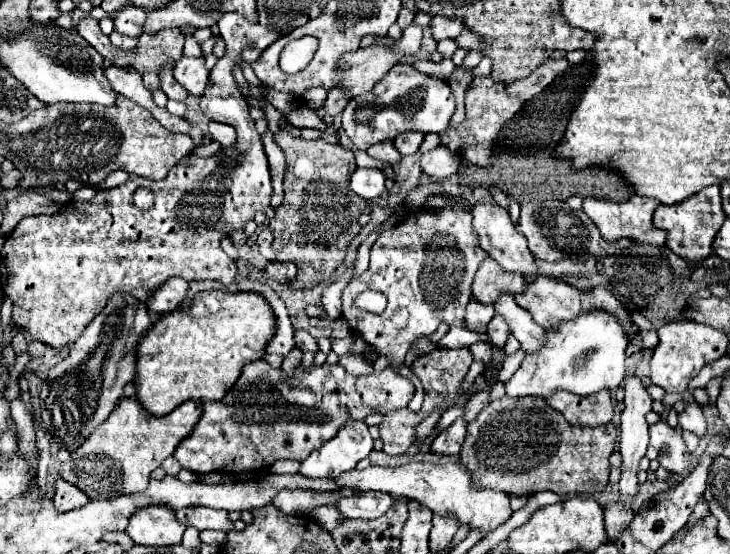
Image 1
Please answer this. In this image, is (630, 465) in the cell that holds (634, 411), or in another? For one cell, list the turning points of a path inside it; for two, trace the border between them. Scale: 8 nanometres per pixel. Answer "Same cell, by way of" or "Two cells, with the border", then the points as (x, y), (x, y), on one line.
Same cell, by way of (629, 464)

